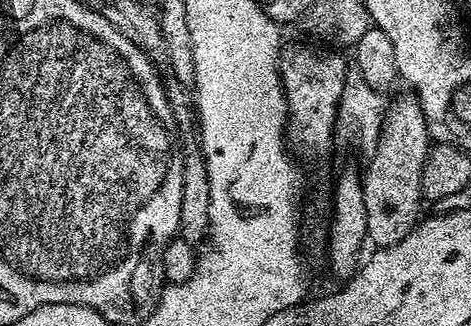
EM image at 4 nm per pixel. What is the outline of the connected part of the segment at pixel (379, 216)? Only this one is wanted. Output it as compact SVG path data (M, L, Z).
M406 92L387 107L379 140L370 151L367 171L362 171L365 209L368 217L367 237L372 247L392 246L397 240L405 240L420 221L419 202L424 201L421 192L421 172L427 163L433 139L427 133L425 116L414 93Z

